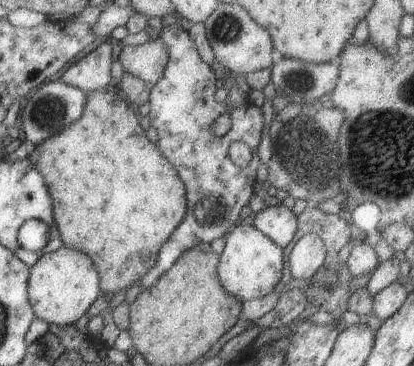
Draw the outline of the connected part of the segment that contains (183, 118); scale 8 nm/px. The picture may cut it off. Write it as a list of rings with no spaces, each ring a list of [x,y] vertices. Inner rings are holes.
[[[174,25],[162,29],[161,39],[169,47],[170,64],[165,77],[156,84],[151,98],[152,126],[159,132],[162,151],[166,158],[178,169],[189,190],[190,212],[180,225],[170,242],[162,249],[156,269],[152,269],[144,279],[144,289],[156,285],[181,261],[182,255],[204,241],[210,244],[214,239],[225,238],[226,231],[238,223],[240,211],[248,205],[255,194],[257,169],[261,164],[258,148],[264,131],[262,109],[252,103],[242,107],[228,107],[214,97],[214,71],[196,51],[190,33],[182,26]],[[222,114],[230,114],[232,127],[224,137],[216,137],[210,127]],[[234,142],[244,142],[252,151],[252,160],[246,167],[238,167],[230,160],[228,150]]]

